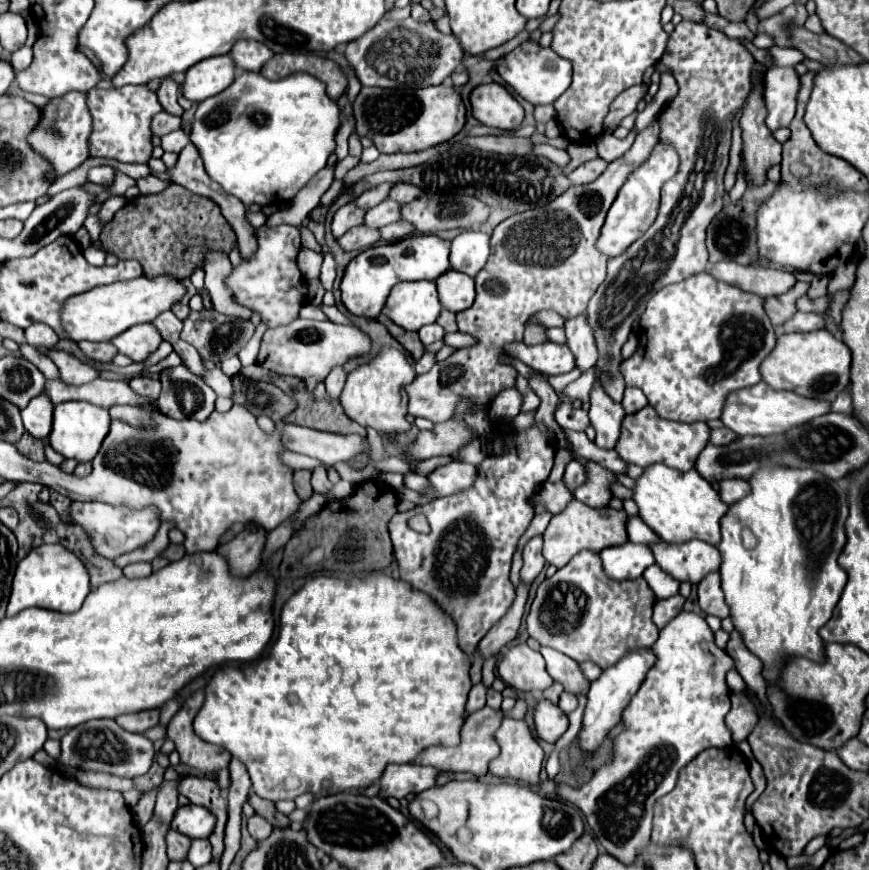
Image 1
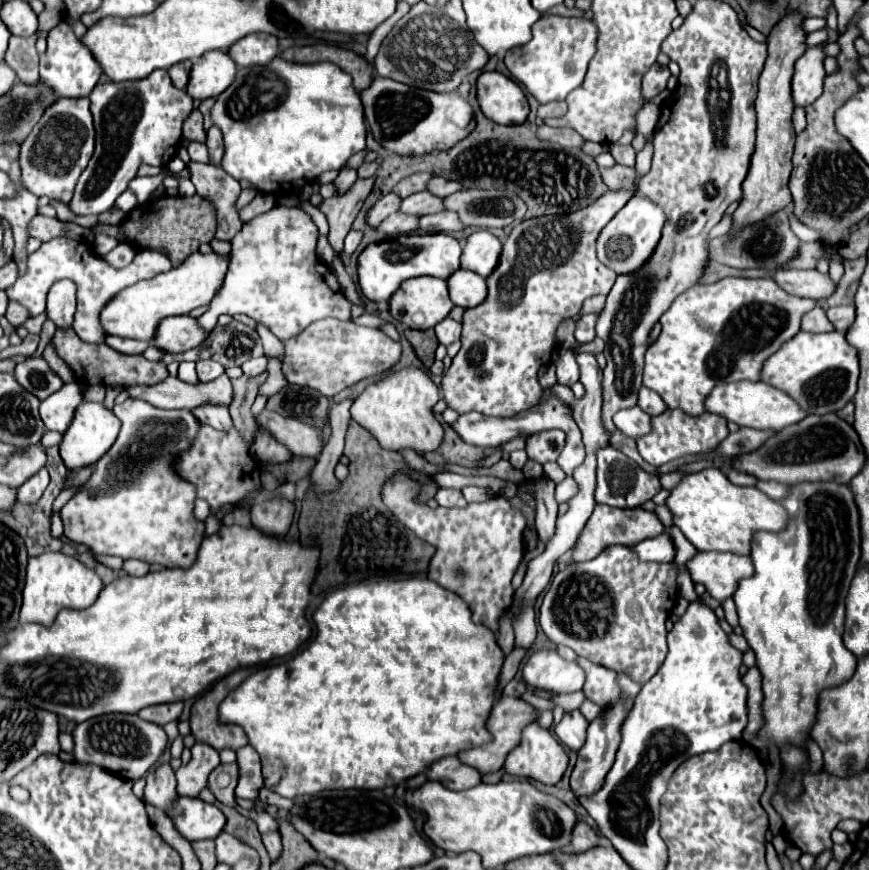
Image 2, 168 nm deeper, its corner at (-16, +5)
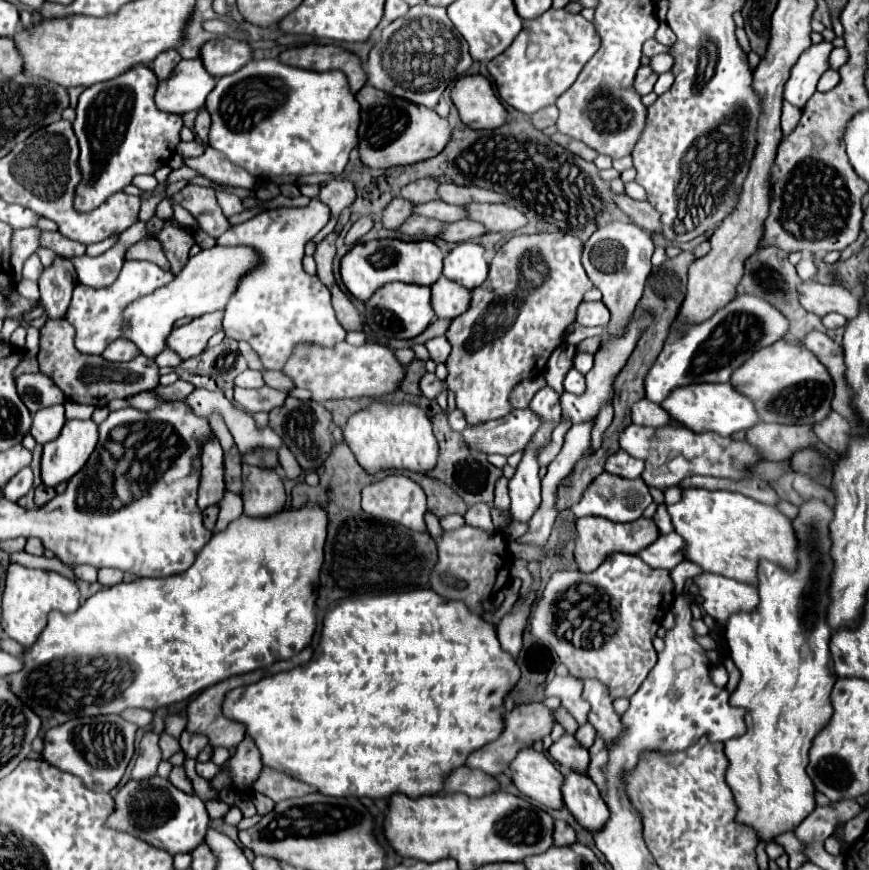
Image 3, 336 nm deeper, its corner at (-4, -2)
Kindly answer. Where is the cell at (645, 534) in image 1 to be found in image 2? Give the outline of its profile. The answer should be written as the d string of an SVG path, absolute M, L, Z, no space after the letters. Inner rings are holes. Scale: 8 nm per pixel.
M674 526L674 528L668 528L666 530L670 536L672 536L672 540L674 540L674 546L676 546L676 564L678 566L686 566L688 564L688 560L692 560L692 556L698 552L688 540L686 540L686 536L682 536L682 532Z

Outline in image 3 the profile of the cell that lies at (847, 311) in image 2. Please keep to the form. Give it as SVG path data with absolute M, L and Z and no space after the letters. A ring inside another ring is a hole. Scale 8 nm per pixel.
M830 313L826 317L822 317L822 323L826 329L836 329L836 327L844 327L846 325L846 317L838 315L838 313Z

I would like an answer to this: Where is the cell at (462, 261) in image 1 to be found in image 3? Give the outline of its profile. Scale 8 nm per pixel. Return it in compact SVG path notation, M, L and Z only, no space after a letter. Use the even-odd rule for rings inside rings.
M472 241L456 245L444 257L444 277L474 289L484 283L488 275L488 263L484 259L484 247Z

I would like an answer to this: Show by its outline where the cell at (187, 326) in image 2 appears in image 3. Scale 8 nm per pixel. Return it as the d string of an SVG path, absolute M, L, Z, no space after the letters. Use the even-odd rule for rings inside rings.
M222 311L208 313L198 319L192 319L182 327L174 327L166 339L166 347L176 351L180 359L190 359L200 355L200 351L206 349L208 339L222 327L220 315Z

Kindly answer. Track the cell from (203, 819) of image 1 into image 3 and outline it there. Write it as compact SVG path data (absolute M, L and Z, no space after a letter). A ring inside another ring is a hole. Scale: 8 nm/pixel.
M152 777L146 781L128 781L116 795L116 811L108 819L108 825L138 839L148 841L154 847L176 853L190 853L196 845L204 841L210 817L206 813L204 801L198 795L184 793L176 789L168 779Z

